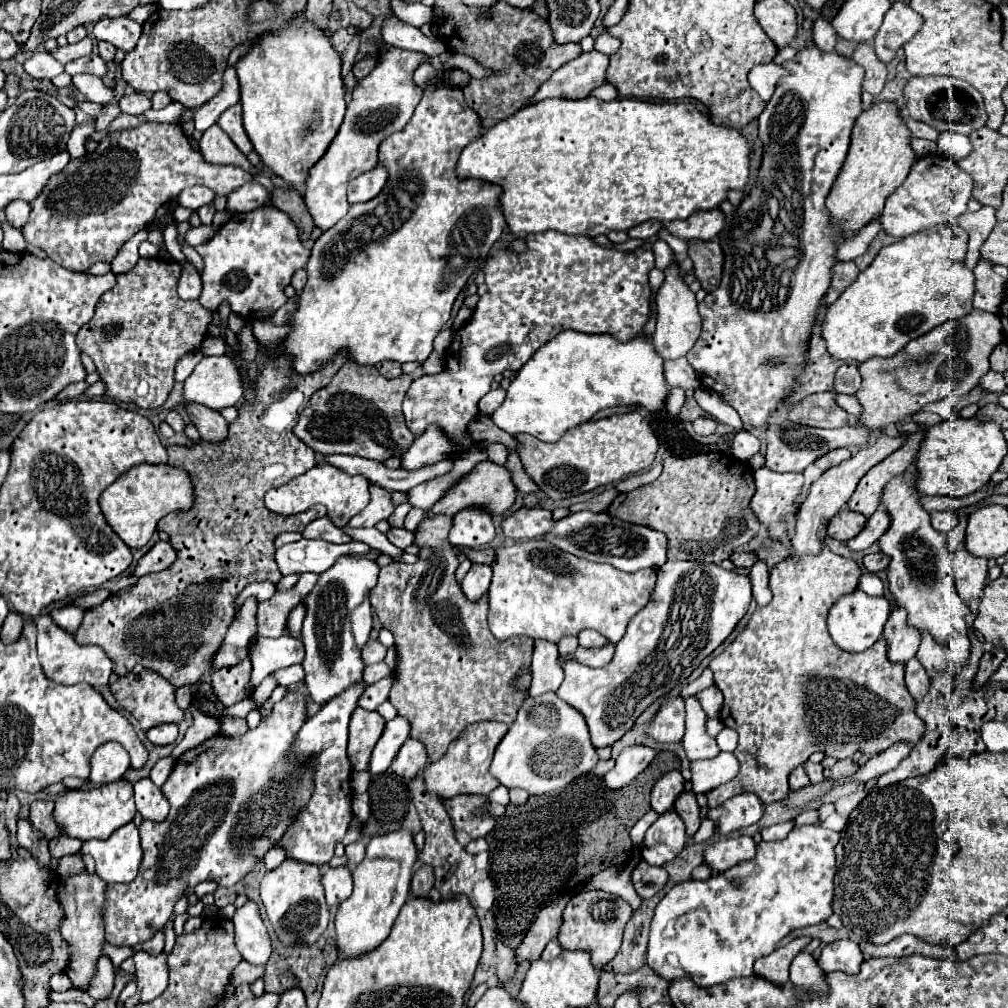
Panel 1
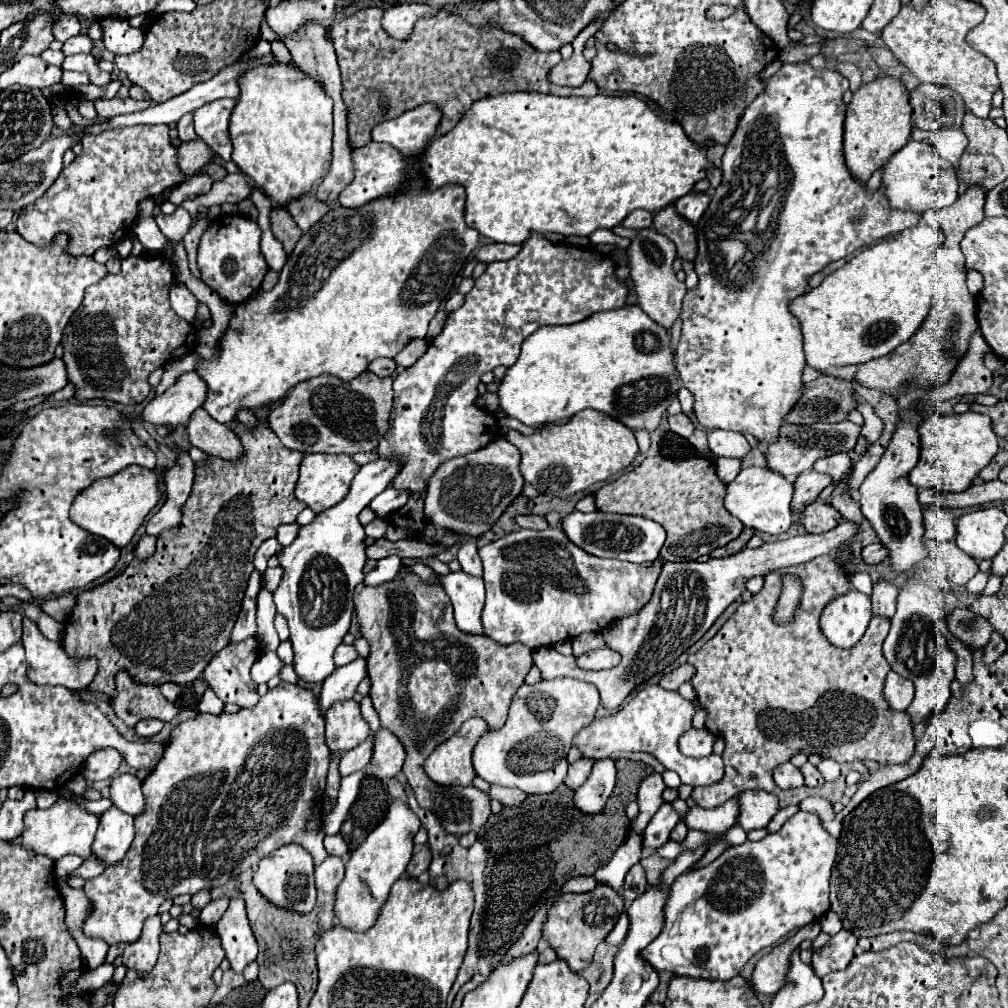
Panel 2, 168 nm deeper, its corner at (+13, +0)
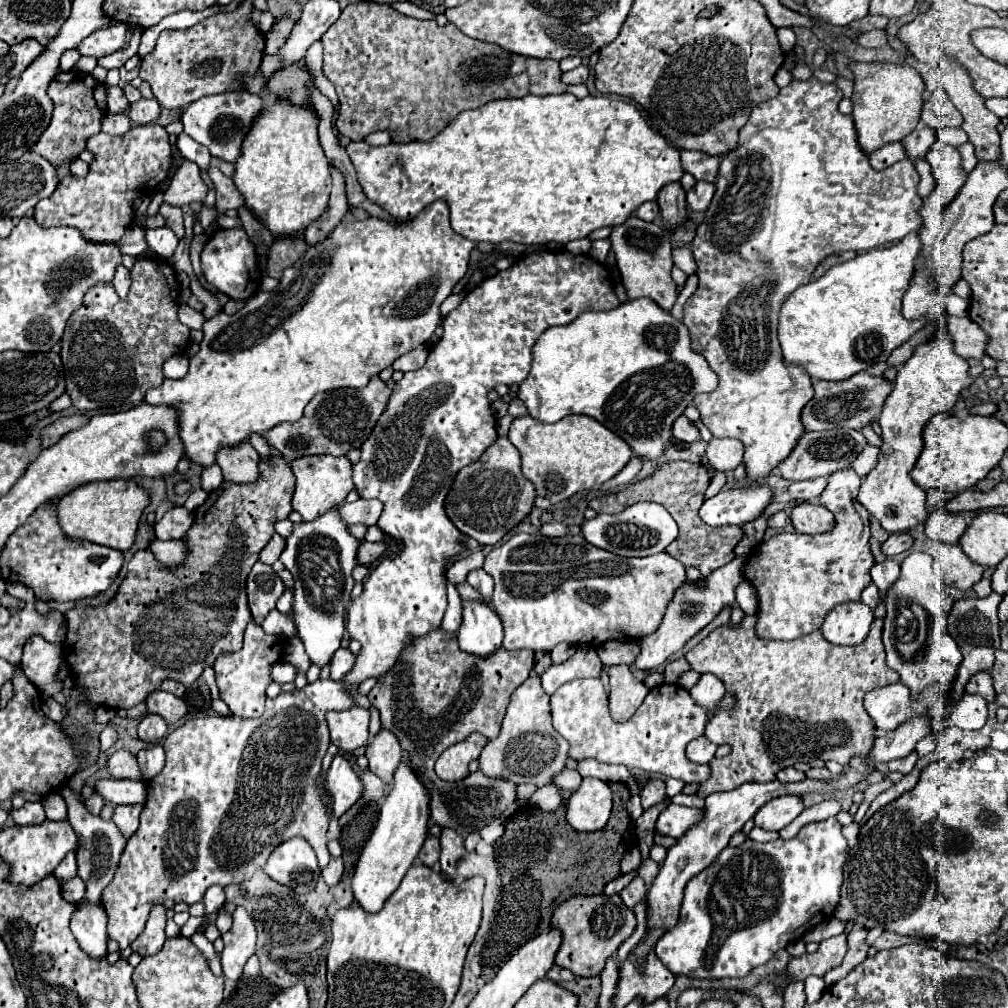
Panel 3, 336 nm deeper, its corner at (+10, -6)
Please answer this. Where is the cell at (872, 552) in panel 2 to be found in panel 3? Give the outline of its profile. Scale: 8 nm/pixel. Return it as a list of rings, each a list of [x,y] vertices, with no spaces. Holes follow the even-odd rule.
[[[891,534],[889,540],[881,546],[881,552],[891,558],[895,554],[901,554],[901,552],[909,550],[911,544],[913,544],[913,538],[909,534]]]

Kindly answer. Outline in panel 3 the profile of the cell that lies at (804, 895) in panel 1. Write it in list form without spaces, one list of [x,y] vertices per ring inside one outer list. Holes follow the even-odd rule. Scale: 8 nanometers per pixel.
[[[827,818],[823,822],[811,822],[807,826],[803,826],[799,830],[799,834],[791,840],[775,840],[775,842],[767,842],[767,844],[761,844],[761,842],[753,842],[753,840],[745,840],[739,848],[731,848],[727,846],[719,856],[717,860],[705,868],[701,874],[693,876],[687,886],[685,886],[685,896],[683,896],[683,904],[681,904],[681,914],[679,914],[679,922],[677,926],[667,932],[655,946],[655,954],[657,958],[673,972],[673,974],[685,974],[685,976],[691,976],[691,978],[743,978],[747,976],[753,968],[765,964],[767,960],[773,958],[773,954],[781,948],[785,948],[787,944],[799,940],[803,936],[803,932],[807,932],[809,928],[813,928],[815,924],[819,922],[825,922],[833,916],[835,908],[837,908],[837,902],[839,902],[839,888],[843,884],[843,862],[845,862],[845,856],[847,856],[847,842],[841,834],[841,824],[835,820],[835,818]]]

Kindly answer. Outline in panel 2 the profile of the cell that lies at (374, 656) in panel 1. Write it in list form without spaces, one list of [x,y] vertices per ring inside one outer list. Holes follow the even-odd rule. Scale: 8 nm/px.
[[[340,644],[334,652],[334,664],[336,666],[344,666],[348,662],[352,662],[352,658],[356,658],[358,652],[354,650],[354,646],[348,646],[348,644]]]

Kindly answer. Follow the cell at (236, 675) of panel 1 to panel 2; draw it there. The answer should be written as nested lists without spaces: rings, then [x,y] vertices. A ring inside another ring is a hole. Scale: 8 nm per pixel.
[[[246,638],[242,642],[228,644],[224,650],[220,650],[220,654],[216,654],[216,658],[212,658],[212,662],[204,670],[204,676],[208,686],[216,692],[216,696],[222,702],[230,702],[240,708],[252,708],[258,704],[256,684],[250,678],[250,668],[256,662],[258,654],[260,654],[260,642],[256,638]]]

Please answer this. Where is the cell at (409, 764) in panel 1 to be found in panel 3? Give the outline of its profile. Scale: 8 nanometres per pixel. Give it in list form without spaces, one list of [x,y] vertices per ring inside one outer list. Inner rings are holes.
[[[381,730],[373,736],[373,742],[369,740],[365,756],[369,758],[369,770],[385,784],[391,784],[395,766],[401,762],[401,746],[397,736],[389,730]]]

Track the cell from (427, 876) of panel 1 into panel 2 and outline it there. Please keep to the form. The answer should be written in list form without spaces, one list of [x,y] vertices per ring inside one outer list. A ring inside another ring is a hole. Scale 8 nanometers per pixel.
[[[422,846],[422,850],[416,852],[416,854],[412,856],[412,860],[410,860],[408,868],[406,868],[406,874],[418,878],[422,872],[428,870],[430,860],[432,860],[432,852],[430,852],[430,848],[428,848],[428,846]]]

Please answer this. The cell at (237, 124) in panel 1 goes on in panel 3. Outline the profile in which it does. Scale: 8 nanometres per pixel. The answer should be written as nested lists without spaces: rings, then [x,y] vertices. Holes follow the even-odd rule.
[[[223,92],[191,102],[181,114],[181,122],[185,126],[185,134],[189,134],[199,144],[207,146],[211,156],[221,158],[225,162],[235,162],[241,152],[241,142],[261,108],[263,100],[259,96],[253,96],[249,92]]]

